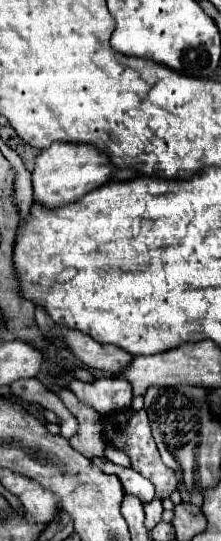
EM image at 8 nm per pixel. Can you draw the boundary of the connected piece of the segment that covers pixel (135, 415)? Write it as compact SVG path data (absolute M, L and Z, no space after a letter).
M121 410L121 412L113 412L113 414L107 414L103 416L101 420L103 424L103 440L107 444L111 444L113 448L121 450L123 454L129 456L131 460L131 468L137 470L139 474L143 474L147 480L153 482L155 486L155 496L159 500L163 498L169 498L171 492L175 492L177 488L177 482L175 482L175 472L171 468L167 468L161 458L159 458L159 452L157 452L157 446L153 442L153 436L151 436L151 428L149 428L149 420L147 420L147 412L145 410Z

